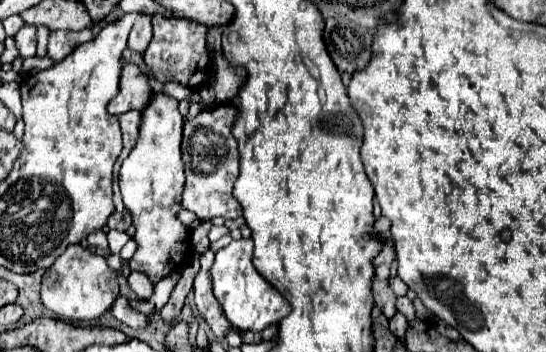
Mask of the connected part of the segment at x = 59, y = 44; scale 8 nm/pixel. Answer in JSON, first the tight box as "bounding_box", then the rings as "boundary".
{"bounding_box":[48,29,94,63],"boundary":[[[90,29],[86,31],[52,31],[48,39],[48,57],[58,63],[62,61],[68,53],[72,53],[78,45],[92,41],[94,35]]]}

